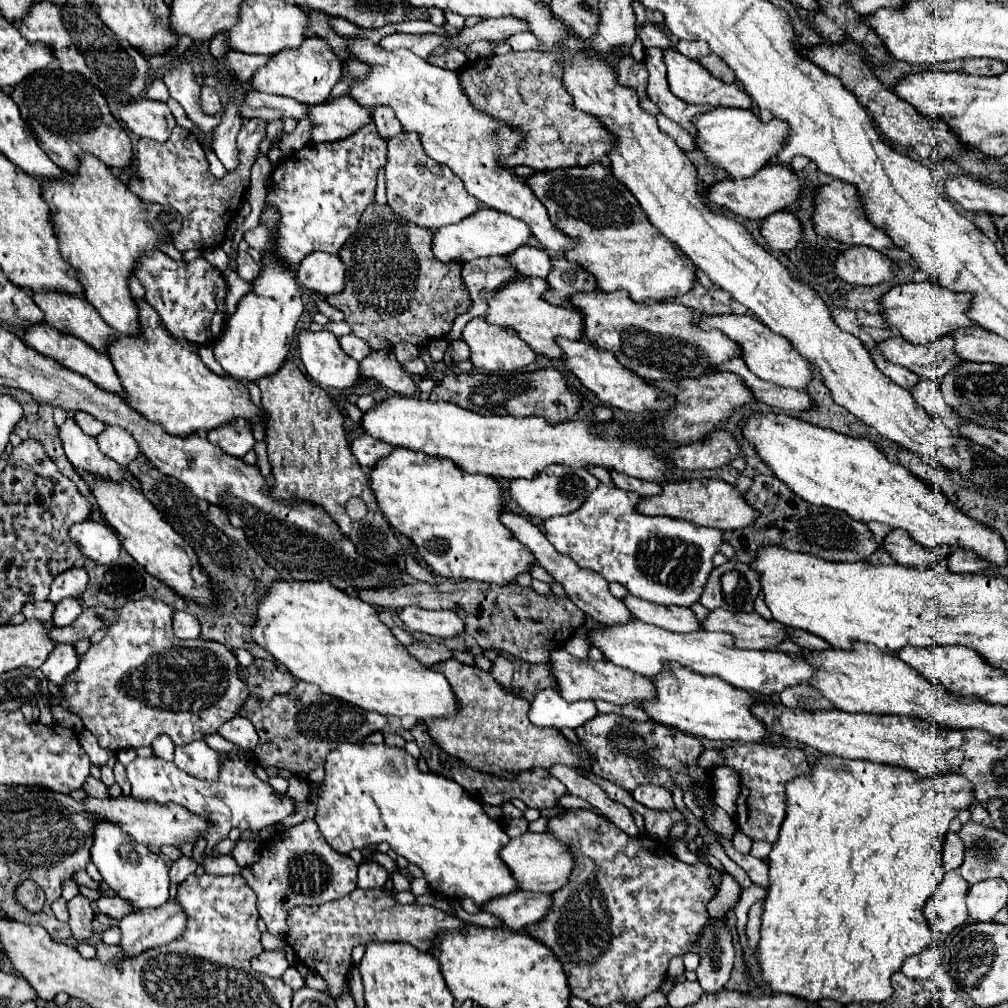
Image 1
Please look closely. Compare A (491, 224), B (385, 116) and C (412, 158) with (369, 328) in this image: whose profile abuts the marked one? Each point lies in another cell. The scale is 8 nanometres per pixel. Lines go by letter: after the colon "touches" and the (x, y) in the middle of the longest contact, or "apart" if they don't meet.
A: touches (437, 257)
B: apart
C: touches (408, 220)

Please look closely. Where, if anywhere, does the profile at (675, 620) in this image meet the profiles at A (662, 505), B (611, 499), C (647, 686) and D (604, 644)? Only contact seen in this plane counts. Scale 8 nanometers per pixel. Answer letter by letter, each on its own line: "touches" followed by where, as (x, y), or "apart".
A: apart
B: touches (657, 604)
C: apart
D: touches (665, 628)

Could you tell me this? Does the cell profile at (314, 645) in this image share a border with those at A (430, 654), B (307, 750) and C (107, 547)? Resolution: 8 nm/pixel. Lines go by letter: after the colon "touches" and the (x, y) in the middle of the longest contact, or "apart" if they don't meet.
A: touches (418, 658)
B: touches (327, 693)
C: apart

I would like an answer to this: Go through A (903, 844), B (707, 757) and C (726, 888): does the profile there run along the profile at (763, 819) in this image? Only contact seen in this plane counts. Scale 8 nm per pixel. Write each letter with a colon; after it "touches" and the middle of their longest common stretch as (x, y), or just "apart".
A: touches (786, 801)
B: touches (722, 757)
C: apart

